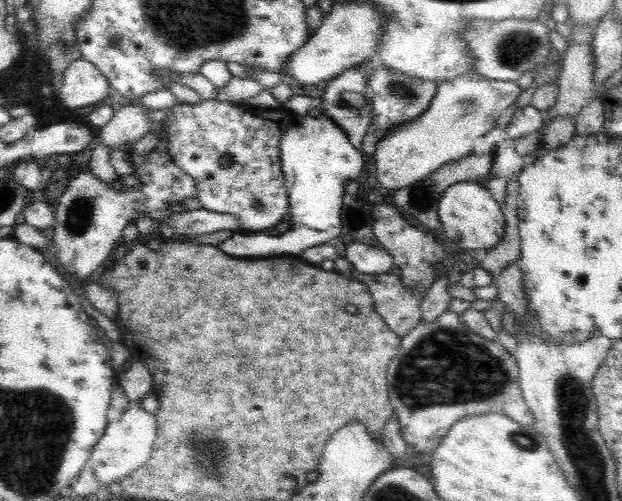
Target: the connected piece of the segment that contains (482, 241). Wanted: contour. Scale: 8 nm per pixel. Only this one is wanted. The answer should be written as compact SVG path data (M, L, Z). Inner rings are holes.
M478 180L461 181L447 188L447 191L441 194L441 200L436 208L448 240L465 248L466 251L475 253L476 250L486 250L488 252L501 242L505 234L505 215L501 205Z

